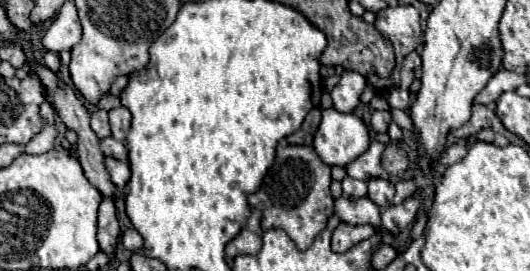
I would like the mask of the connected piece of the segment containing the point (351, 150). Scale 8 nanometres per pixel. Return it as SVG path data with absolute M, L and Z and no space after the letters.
M322 111L322 123L314 135L314 149L326 165L346 167L370 145L368 127L352 113Z

